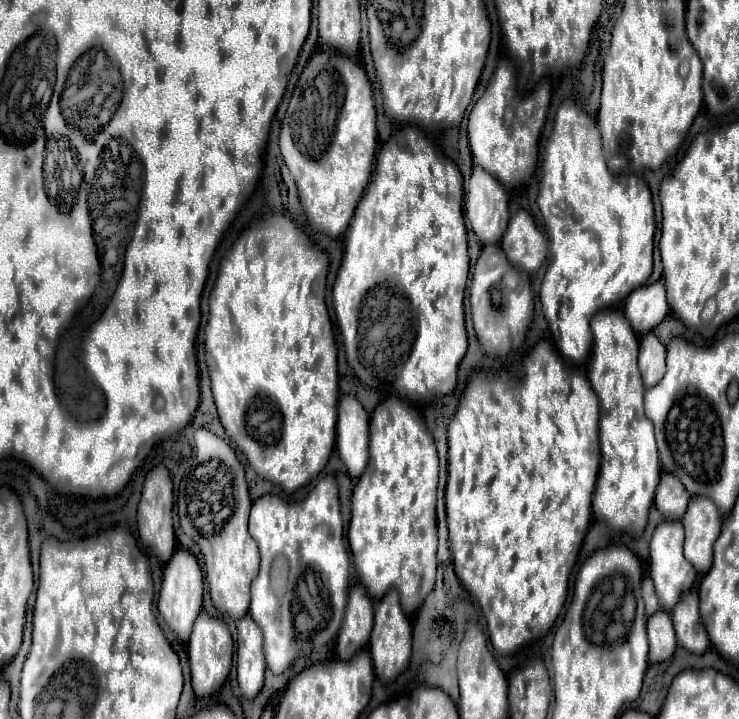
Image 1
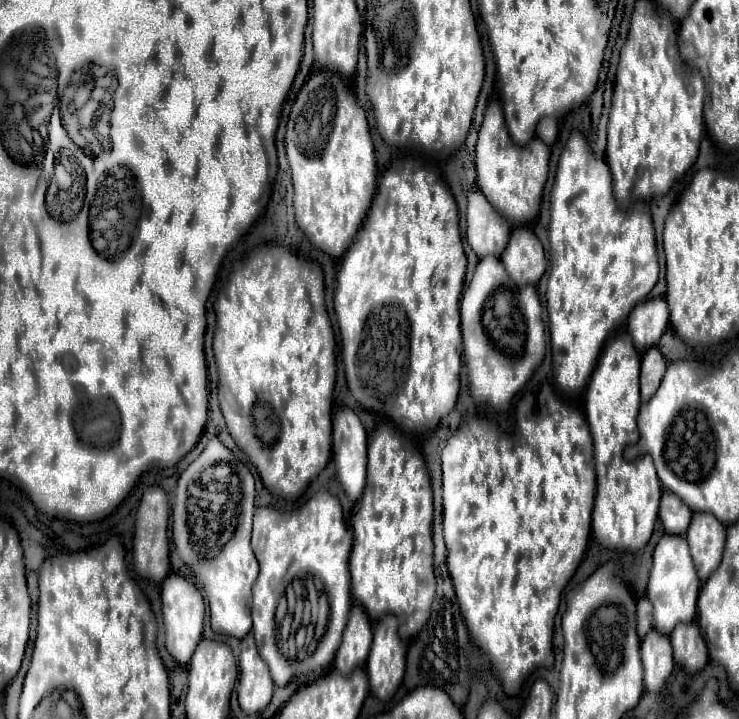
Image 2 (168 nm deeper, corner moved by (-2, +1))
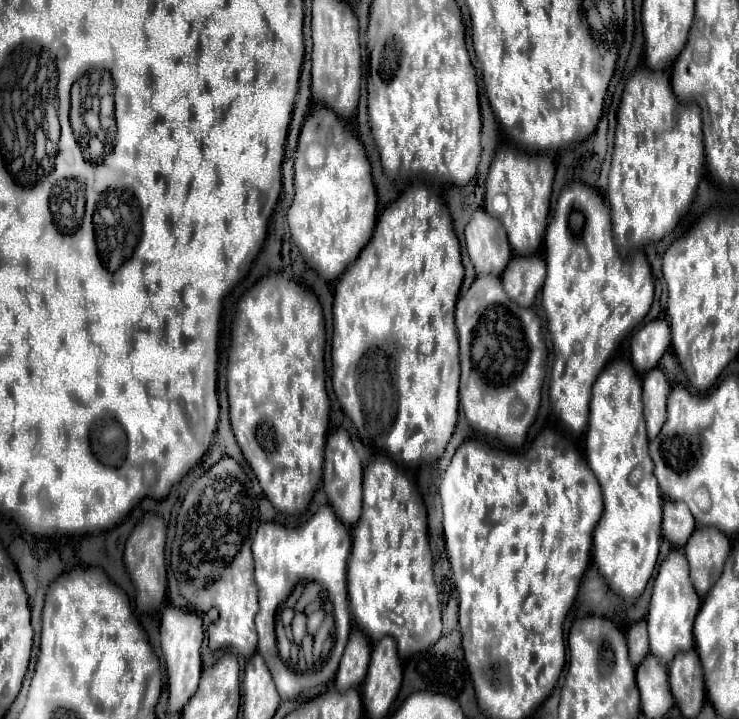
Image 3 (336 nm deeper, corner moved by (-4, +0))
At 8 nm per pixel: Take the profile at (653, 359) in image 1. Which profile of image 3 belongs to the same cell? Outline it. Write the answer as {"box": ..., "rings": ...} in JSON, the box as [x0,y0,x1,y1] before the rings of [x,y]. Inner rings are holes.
{"box":[642,368,671,440],"rings":[[[655,368],[649,370],[642,378],[642,399],[643,408],[645,408],[645,422],[647,422],[647,434],[653,440],[663,422],[665,422],[665,414],[667,414],[667,396],[669,396],[671,384],[665,378],[665,374]]]}

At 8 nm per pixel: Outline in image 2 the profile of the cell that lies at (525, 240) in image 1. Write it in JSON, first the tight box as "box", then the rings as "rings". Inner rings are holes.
{"box":[501,227,547,287],"rings":[[[529,227],[511,231],[511,239],[501,255],[501,263],[517,287],[535,287],[547,269],[543,245]]]}

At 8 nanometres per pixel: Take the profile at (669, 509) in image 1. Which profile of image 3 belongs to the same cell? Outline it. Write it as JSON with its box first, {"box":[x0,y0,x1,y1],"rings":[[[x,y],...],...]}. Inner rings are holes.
{"box":[663,500,695,548],"rings":[[[665,500],[663,504],[663,536],[677,548],[683,548],[687,544],[687,538],[691,538],[695,530],[693,514],[687,510],[683,502],[671,502]]]}

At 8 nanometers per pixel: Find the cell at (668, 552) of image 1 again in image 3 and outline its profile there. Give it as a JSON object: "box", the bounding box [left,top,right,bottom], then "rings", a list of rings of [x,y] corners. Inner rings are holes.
{"box":[647,548,701,664],"rings":[[[673,548],[659,566],[659,572],[657,572],[657,578],[653,584],[649,612],[647,612],[649,650],[663,664],[669,664],[679,650],[693,648],[691,626],[695,622],[695,614],[699,612],[699,606],[701,606],[701,598],[699,598],[699,594],[695,594],[695,588],[691,586],[691,578],[687,574],[687,556],[683,554],[683,550]]]}

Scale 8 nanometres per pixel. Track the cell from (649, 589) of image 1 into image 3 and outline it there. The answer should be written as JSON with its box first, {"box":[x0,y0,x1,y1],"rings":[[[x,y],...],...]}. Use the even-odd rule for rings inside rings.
{"box":[627,618,649,666],"rings":[[[641,618],[641,620],[637,620],[635,624],[629,626],[629,630],[627,630],[627,642],[629,642],[631,662],[637,666],[643,660],[643,656],[649,652],[647,622],[645,622],[645,618]]]}

